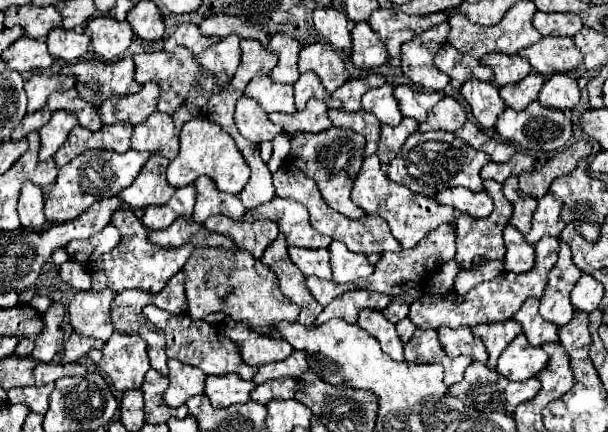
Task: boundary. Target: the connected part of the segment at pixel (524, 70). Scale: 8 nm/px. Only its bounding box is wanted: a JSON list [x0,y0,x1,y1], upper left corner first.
[481,54,531,86]

